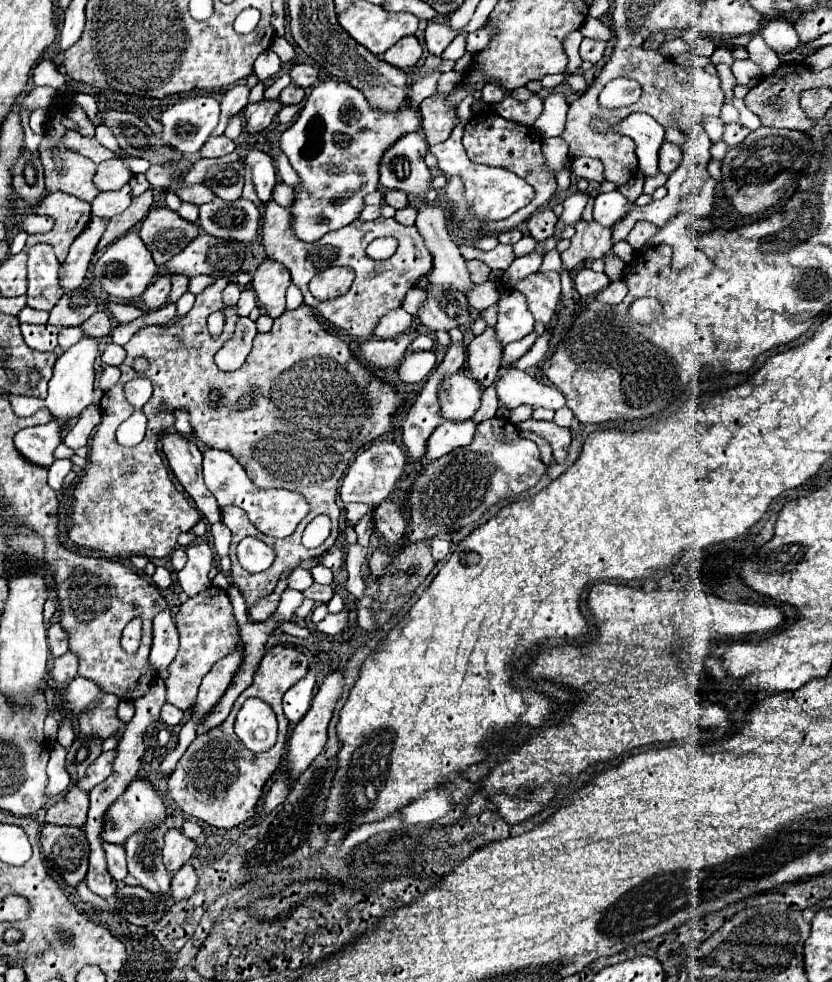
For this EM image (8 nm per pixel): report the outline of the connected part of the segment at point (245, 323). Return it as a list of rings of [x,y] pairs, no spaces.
[[[247,316],[239,318],[231,340],[227,340],[221,350],[215,354],[215,364],[219,366],[219,370],[223,370],[223,372],[239,370],[243,366],[247,354],[251,352],[251,342],[253,342],[255,334],[257,334],[255,322]]]

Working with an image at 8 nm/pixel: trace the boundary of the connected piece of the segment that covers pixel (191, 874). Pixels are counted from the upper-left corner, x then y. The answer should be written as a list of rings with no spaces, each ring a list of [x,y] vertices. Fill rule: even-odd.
[[[187,862],[183,864],[181,870],[177,870],[171,878],[171,898],[175,902],[181,902],[185,898],[189,898],[195,892],[197,886],[197,872],[193,870],[193,866]]]

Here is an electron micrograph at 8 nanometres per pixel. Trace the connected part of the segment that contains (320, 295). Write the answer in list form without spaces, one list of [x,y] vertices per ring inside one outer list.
[[[329,268],[323,270],[321,274],[317,274],[311,284],[313,284],[313,296],[317,300],[327,300],[327,298],[335,298],[341,296],[349,290],[353,282],[353,272],[349,268]]]

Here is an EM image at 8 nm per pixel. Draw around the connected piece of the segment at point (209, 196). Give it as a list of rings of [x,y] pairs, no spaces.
[[[179,182],[177,188],[169,188],[169,190],[175,192],[175,194],[179,194],[179,198],[185,200],[185,202],[193,202],[195,206],[201,206],[201,204],[211,202],[213,198],[217,198],[215,192],[213,192],[205,182],[201,182],[201,184],[193,184],[193,186],[187,186],[187,184]]]

